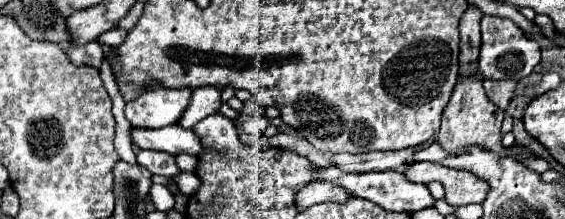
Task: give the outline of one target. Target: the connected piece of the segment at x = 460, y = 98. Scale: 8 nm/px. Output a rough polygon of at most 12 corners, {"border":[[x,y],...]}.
{"border":[[459,77],[443,111],[437,143],[447,153],[501,143],[503,109]]}

